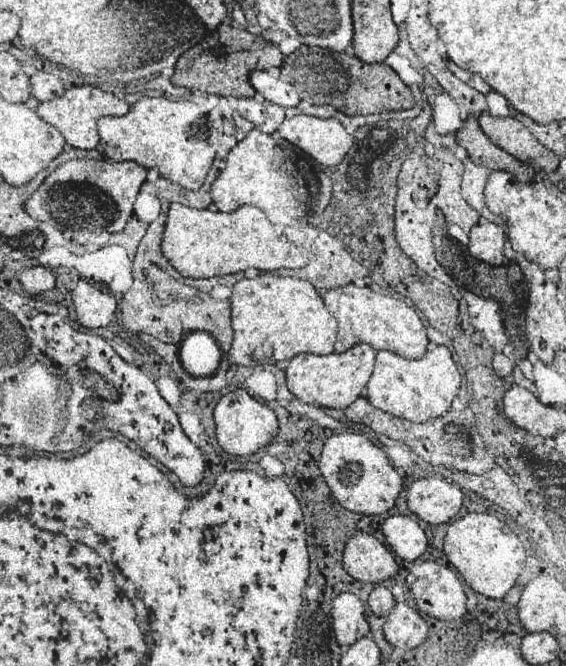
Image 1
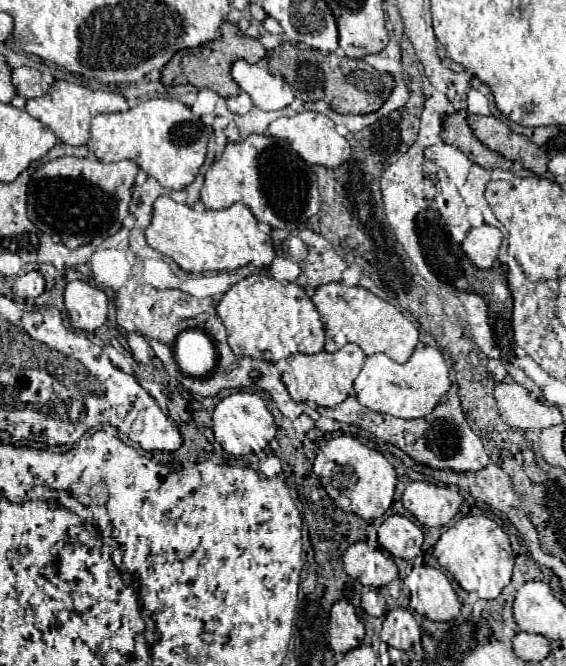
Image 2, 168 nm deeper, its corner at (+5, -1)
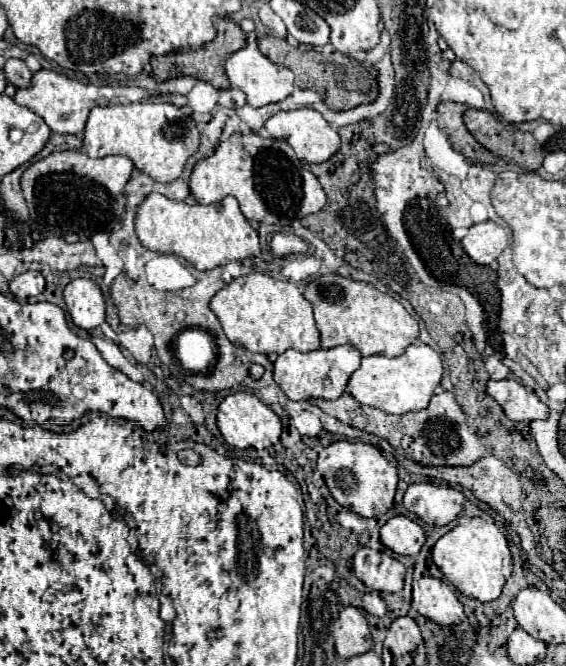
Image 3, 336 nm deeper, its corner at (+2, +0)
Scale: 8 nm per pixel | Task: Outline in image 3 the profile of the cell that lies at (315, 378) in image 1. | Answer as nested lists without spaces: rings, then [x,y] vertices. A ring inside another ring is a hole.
[[[351,344],[335,346],[329,350],[319,348],[305,354],[297,350],[285,350],[273,362],[273,380],[291,400],[309,400],[309,398],[335,400],[343,394],[349,376],[359,368],[359,364],[361,364],[361,354],[357,348],[351,348]]]

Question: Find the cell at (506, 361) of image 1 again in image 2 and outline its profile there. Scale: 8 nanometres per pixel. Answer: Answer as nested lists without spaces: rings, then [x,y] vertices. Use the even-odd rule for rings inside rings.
[[[490,359],[490,361],[488,361],[488,371],[492,373],[492,377],[494,377],[498,383],[504,381],[506,375],[508,375],[508,371],[506,371],[506,363],[504,363],[502,359]]]

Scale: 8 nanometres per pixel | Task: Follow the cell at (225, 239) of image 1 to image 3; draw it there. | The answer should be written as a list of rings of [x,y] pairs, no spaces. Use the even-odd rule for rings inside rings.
[[[151,192],[137,206],[135,232],[147,250],[181,256],[197,270],[211,270],[233,260],[253,258],[261,250],[255,228],[251,228],[239,212],[239,202],[233,196],[225,196],[219,202],[203,206],[169,200],[163,194]]]

